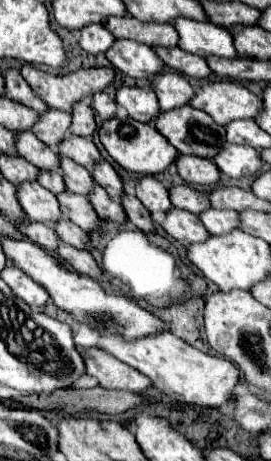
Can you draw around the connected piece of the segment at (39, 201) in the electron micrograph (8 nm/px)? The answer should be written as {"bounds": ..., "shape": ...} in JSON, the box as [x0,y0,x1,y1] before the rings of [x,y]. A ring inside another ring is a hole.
{"bounds":[16,182,60,224],"shape":[[[20,182],[16,184],[16,194],[22,210],[30,220],[36,222],[46,222],[46,224],[56,224],[60,220],[60,206],[56,196],[42,188],[38,182]]]}

